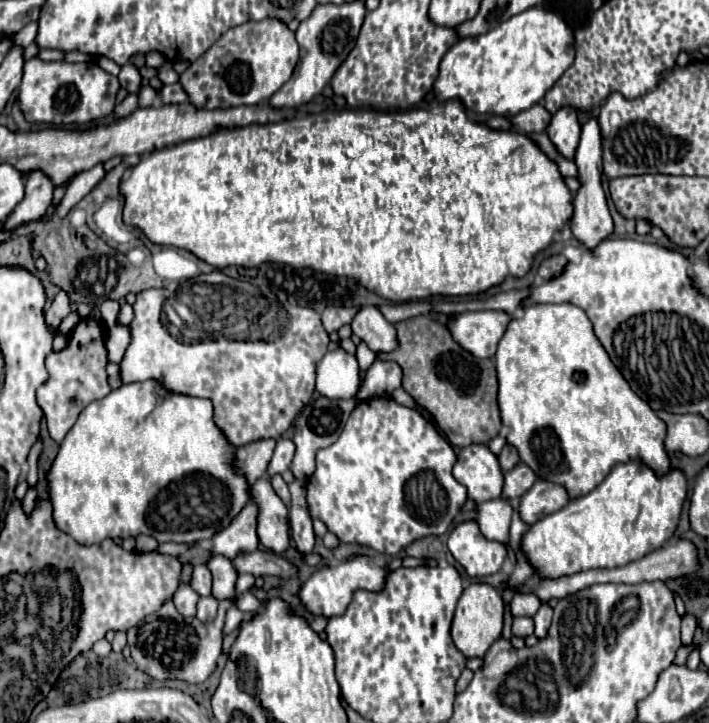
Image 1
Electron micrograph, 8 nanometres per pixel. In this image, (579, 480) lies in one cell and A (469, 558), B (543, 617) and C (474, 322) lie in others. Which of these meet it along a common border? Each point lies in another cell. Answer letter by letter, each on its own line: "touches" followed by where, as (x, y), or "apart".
A: apart
B: apart
C: touches (502, 336)

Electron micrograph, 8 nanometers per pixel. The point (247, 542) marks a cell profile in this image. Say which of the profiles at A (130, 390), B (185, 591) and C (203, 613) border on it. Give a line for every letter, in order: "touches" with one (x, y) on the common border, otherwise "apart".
A: touches (229, 523)
B: apart
C: apart

